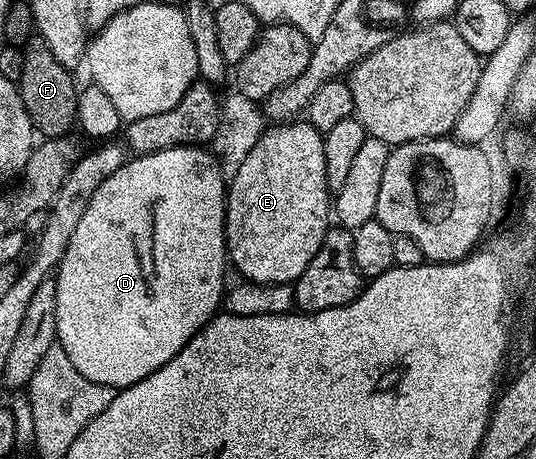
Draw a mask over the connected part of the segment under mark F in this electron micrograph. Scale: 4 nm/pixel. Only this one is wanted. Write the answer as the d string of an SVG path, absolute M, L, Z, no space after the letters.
M40 39L30 40L23 49L23 75L19 82L23 107L31 115L34 130L42 138L52 139L66 136L74 128L77 119L78 86L73 86L74 74L51 55L47 43Z

